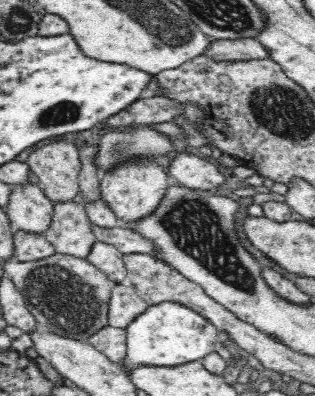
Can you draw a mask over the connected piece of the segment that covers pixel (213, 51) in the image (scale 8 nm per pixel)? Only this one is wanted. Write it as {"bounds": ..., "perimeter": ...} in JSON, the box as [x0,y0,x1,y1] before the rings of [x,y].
{"bounds":[205,38,270,61],"perimeter":[[[253,38],[213,40],[205,53],[215,61],[249,61],[270,58],[269,50]]]}

